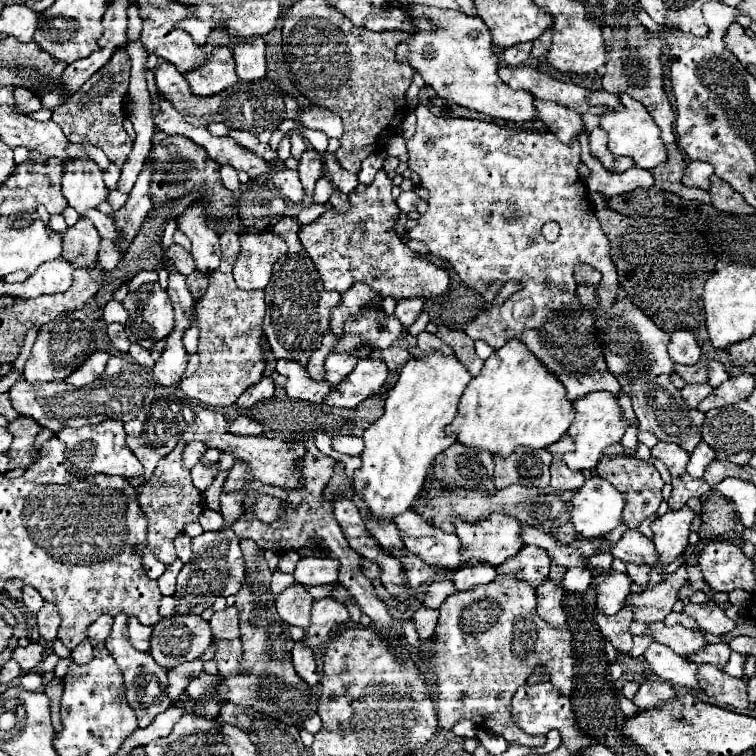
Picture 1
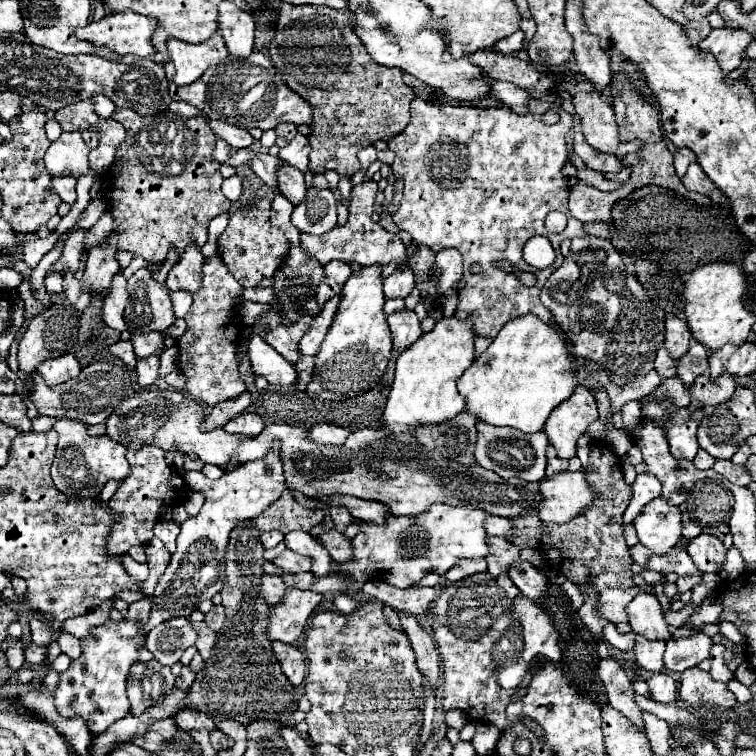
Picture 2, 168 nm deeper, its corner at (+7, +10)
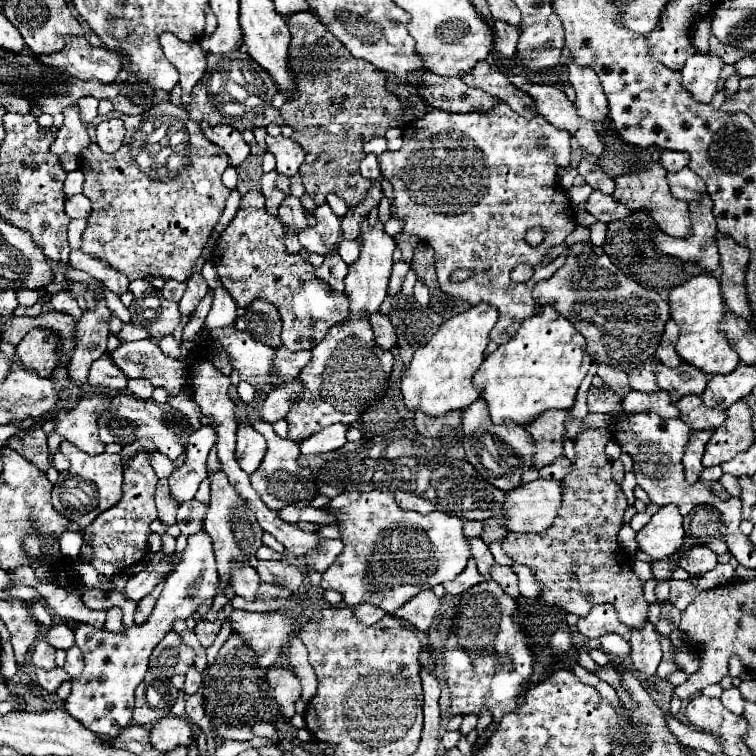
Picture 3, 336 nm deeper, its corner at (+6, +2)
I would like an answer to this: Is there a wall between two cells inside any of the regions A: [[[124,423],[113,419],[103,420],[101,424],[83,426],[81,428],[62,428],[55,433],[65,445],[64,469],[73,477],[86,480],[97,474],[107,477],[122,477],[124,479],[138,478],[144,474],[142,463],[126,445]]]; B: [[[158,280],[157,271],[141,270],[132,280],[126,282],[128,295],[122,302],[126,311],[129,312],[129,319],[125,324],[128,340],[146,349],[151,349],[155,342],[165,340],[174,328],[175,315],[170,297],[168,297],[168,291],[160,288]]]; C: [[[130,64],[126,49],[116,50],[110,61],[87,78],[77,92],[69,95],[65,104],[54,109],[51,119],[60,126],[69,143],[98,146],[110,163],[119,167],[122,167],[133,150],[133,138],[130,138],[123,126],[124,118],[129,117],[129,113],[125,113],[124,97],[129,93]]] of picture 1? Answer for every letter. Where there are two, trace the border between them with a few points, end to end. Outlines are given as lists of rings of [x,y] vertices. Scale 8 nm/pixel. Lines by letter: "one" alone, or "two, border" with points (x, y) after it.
A: one
B: one
C: one

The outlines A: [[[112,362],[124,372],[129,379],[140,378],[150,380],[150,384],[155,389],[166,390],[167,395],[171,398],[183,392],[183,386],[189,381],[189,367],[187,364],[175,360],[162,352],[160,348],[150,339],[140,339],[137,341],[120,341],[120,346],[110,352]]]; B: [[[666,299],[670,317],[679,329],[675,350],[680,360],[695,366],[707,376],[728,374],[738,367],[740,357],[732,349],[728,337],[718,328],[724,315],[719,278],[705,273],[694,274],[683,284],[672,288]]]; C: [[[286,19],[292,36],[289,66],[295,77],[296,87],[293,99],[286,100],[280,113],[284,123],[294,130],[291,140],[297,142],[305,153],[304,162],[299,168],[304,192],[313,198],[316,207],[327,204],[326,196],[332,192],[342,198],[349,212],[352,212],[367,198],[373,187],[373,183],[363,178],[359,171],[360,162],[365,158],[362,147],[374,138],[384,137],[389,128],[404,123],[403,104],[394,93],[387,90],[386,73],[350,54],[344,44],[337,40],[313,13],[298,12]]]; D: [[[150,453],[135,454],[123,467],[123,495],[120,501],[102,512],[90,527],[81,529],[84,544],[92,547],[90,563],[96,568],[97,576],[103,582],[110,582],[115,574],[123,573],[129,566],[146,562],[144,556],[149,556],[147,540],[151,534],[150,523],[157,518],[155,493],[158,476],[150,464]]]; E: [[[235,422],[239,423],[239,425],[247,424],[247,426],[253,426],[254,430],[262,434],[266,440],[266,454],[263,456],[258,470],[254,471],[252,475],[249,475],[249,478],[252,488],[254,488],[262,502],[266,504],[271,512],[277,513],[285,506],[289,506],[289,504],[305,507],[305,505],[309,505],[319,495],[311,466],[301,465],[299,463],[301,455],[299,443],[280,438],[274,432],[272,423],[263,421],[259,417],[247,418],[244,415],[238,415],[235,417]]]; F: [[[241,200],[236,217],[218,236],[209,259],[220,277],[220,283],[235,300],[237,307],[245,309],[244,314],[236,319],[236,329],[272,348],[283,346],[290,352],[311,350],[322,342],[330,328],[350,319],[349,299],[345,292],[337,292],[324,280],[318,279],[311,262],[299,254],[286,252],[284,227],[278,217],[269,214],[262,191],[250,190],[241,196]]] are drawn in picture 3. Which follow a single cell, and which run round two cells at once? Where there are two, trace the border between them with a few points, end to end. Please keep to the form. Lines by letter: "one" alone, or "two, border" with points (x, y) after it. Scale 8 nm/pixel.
A: one
B: one
C: one
D: one
E: one
F: two, border (244, 308), (257, 297), (267, 299), (279, 314), (281, 322), (279, 338), (283, 345)

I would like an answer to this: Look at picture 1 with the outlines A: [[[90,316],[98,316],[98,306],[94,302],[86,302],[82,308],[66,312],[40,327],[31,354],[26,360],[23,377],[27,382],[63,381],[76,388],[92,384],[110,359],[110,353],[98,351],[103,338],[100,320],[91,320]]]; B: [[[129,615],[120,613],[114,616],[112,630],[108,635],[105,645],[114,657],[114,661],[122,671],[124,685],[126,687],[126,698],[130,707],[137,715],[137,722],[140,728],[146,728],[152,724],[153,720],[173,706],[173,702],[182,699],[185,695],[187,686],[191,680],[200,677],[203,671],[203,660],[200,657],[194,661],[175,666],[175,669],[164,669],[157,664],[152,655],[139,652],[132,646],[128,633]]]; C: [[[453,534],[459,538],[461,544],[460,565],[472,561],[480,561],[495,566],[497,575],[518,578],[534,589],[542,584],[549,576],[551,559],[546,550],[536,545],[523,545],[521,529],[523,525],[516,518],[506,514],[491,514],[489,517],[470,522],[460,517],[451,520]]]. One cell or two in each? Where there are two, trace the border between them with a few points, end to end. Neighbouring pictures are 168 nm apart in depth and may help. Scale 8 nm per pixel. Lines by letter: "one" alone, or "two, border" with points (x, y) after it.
A: two, border (97, 351), (79, 367), (62, 380)
B: two, border (167, 670), (168, 685), (166, 692), (173, 701)
C: two, border (523, 545), (514, 555), (495, 567)

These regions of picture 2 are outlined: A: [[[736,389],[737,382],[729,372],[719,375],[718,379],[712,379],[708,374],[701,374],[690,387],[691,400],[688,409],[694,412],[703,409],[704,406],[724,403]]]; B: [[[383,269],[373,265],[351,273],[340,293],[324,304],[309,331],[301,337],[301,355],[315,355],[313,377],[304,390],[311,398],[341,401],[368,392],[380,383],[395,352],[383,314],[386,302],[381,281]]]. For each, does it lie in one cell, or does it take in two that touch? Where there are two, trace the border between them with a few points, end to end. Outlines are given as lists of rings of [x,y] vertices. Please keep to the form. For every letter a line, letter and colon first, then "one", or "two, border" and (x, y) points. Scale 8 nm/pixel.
A: one
B: two, border (340, 293), (341, 297), (336, 312), (325, 332), (316, 355)

